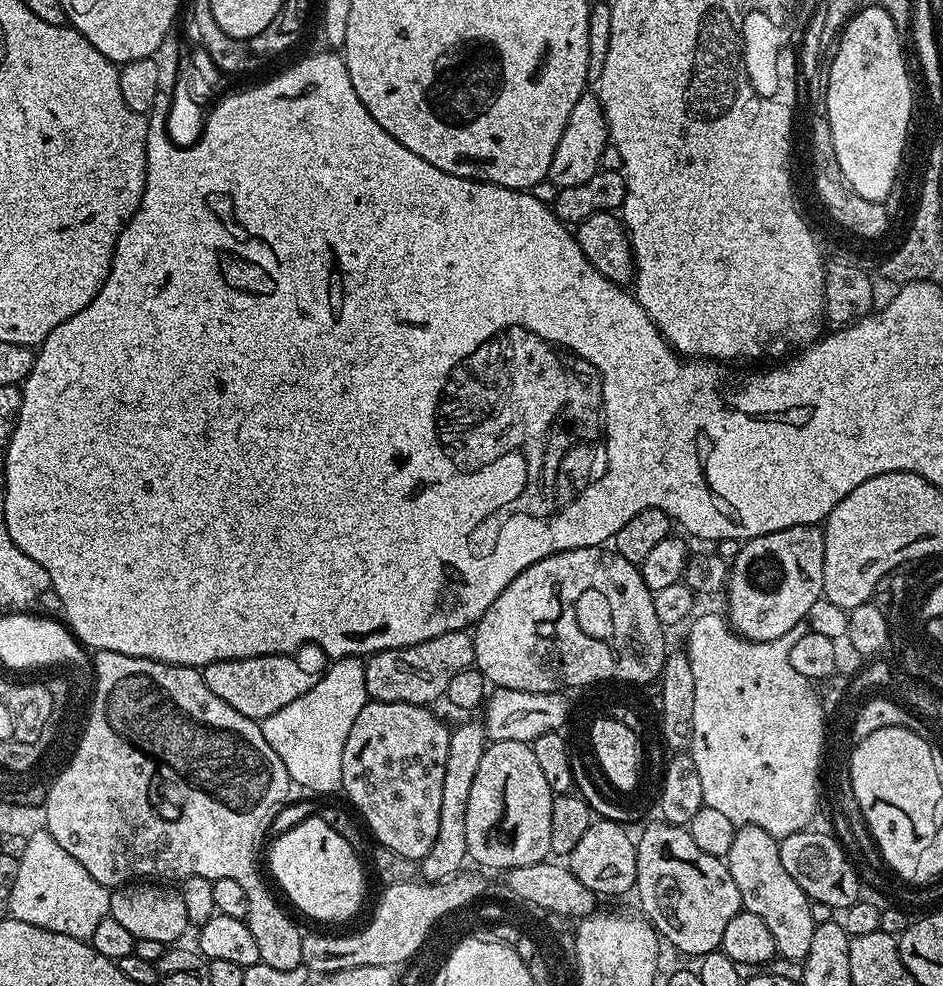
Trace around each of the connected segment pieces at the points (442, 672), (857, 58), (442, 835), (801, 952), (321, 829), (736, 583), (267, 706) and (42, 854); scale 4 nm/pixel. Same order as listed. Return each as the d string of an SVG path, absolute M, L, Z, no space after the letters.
M467 631L438 634L438 638L409 648L391 648L367 657L364 660L366 690L373 700L432 706L439 696L441 699L447 693L454 674L473 667L475 662L474 642Z
M865 6L861 7L844 25L838 39L837 53L834 54L833 64L830 66L828 107L826 109L826 115L830 122L830 134L834 138L834 154L838 158L838 166L842 166L842 174L846 178L846 182L850 182L852 189L858 194L862 194L862 198L881 202L887 201L892 196L888 191L888 184L892 184L892 172L896 172L896 156L900 156L900 140L904 140L904 124L908 121L908 80L904 77L904 64L900 64L900 48L894 40L896 34L892 32L893 28L894 22L886 10Z
M479 719L468 720L457 728L453 727L451 734L450 750L446 754L446 774L442 778L442 814L438 814L438 838L434 838L434 846L430 846L418 864L419 875L428 882L450 879L465 867L464 860L469 859L466 846L466 802L470 802L470 786L474 782L474 774L478 774L482 754L490 743Z
M741 824L734 834L734 843L730 845L726 863L730 878L734 878L734 886L738 886L743 911L758 914L758 918L766 922L770 934L774 934L774 946L781 957L803 962L810 954L811 939L817 925L814 918L810 918L812 901L802 886L798 886L798 882L786 874L786 866L782 866L780 840L766 834L762 826Z
M320 814L308 816L293 828L286 829L266 852L267 867L268 864L272 867L272 876L288 895L289 902L312 920L348 920L359 910L364 900L364 864L360 859L361 853L355 852L350 842L346 842L346 838L331 828Z
M815 524L790 526L774 534L745 540L738 558L730 562L726 597L726 619L747 640L777 640L807 617L810 606L824 591L824 529Z
M285 654L241 660L219 660L213 664L207 664L202 671L206 686L210 686L214 695L222 698L222 702L234 706L238 714L246 714L246 718L259 722L270 714L275 714L277 710L282 710L282 706L290 706L294 698L302 698L302 694L306 694L306 690L314 686L314 682L322 671L321 665L303 664L296 659L300 658Z
M39 830L27 837L26 850L16 866L20 870L20 878L16 883L15 895L9 897L8 910L10 916L22 922L30 922L32 928L51 929L57 928L70 938L91 941L95 927L102 918L108 916L108 907L110 906L110 892L104 885L100 884L78 862L78 858L70 858L58 842L46 830Z

